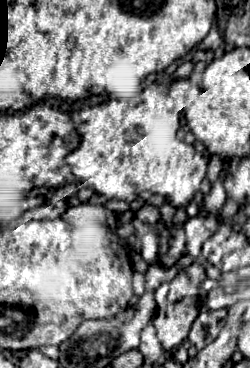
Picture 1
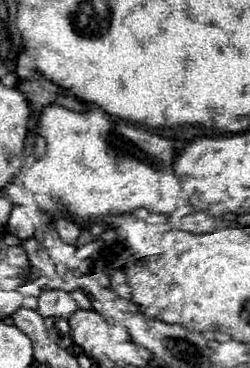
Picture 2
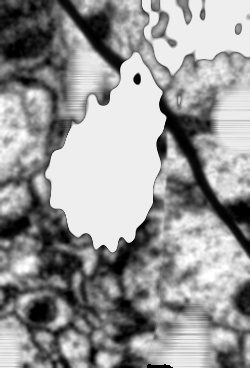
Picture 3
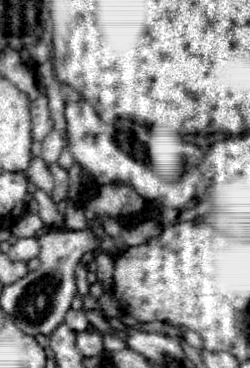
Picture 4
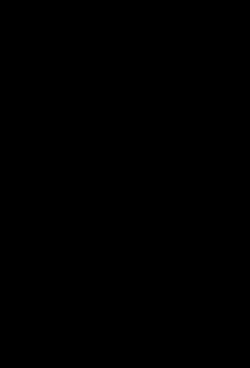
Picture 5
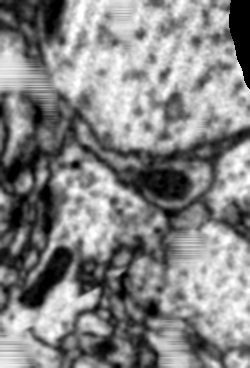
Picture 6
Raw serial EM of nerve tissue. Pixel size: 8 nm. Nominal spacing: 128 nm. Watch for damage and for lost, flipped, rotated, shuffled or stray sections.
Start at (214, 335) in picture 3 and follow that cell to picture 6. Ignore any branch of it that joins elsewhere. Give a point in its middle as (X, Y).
(238, 361)

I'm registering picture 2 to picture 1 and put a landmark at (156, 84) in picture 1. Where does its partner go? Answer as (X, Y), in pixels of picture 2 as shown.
(91, 112)

